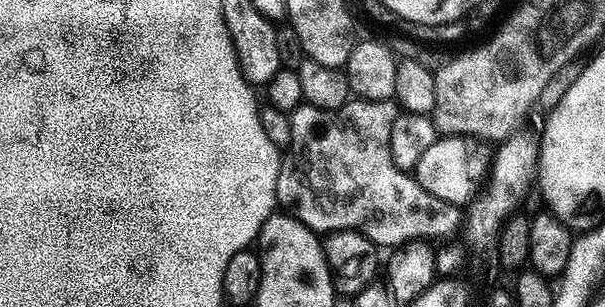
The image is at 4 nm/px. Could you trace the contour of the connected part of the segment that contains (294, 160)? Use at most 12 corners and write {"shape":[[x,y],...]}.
{"shape":[[392,98],[291,121],[277,208],[401,242],[441,220],[383,152]]}

